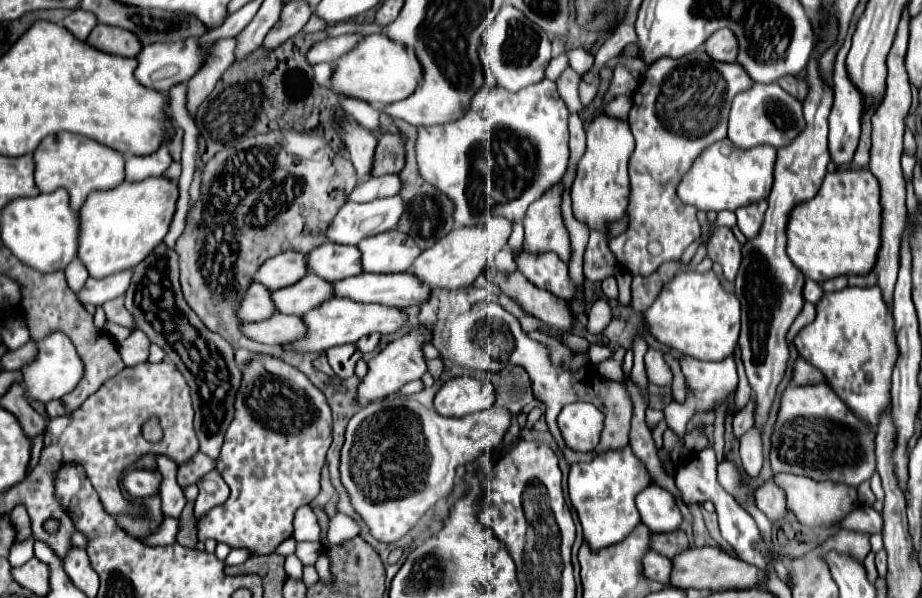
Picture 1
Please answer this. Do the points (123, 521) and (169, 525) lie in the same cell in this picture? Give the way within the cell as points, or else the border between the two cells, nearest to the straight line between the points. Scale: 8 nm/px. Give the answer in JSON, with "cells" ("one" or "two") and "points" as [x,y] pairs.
{"cells":"two","points":[[147,540],[154,532],[156,532],[156,530],[158,530],[160,524],[162,524],[164,516]]}

